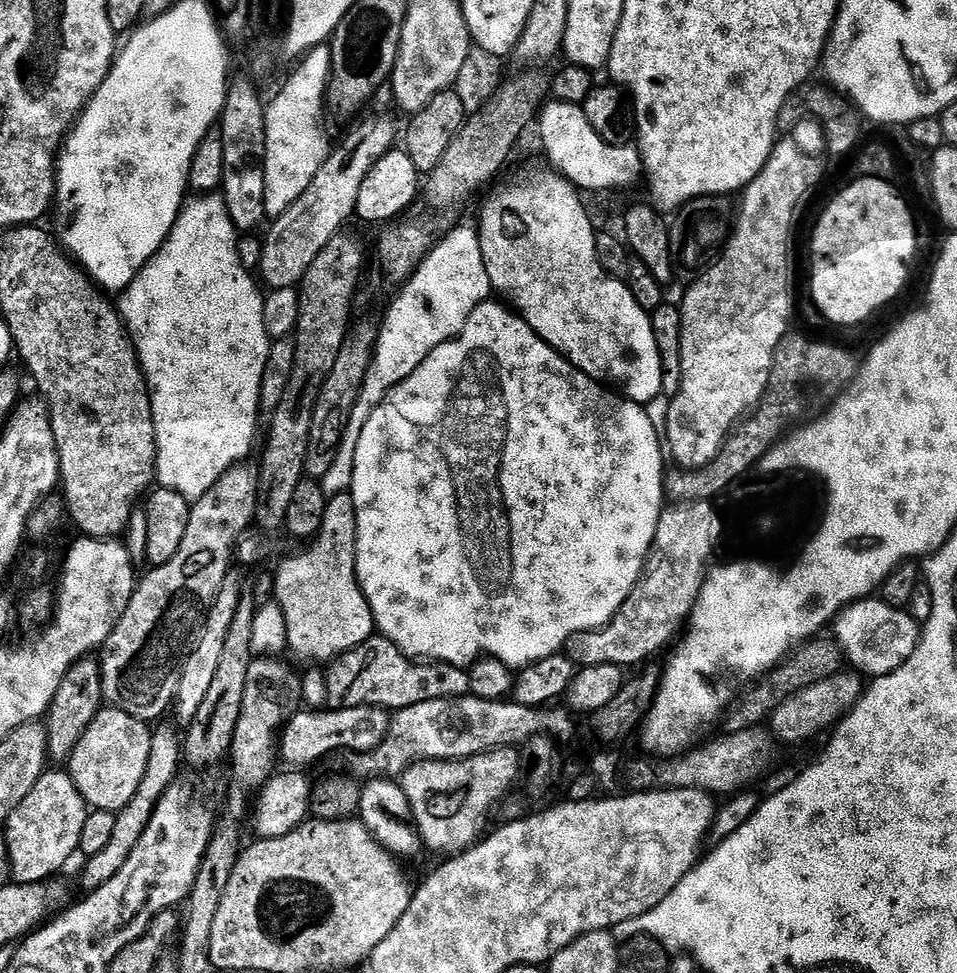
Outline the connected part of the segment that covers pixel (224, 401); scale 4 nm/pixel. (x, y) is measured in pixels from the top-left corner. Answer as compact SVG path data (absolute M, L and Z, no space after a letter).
M200 194L200 195L197 195L197 196L196 196L196 197L195 197L195 198L194 198L194 199L197 199L197 200L192 200L192 199L189 199L189 200L188 200L188 201L187 201L187 203L185 203L185 205L184 205L184 207L183 207L183 208L181 208L181 210L180 210L180 213L179 213L179 214L178 214L178 218L177 218L177 219L176 219L176 221L175 221L175 222L174 222L174 226L173 226L173 227L172 227L172 229L171 229L171 230L170 230L170 234L169 234L169 235L168 235L168 238L167 238L167 240L165 240L165 242L164 242L164 244L163 244L163 246L161 246L161 247L160 247L160 249L159 249L159 250L158 250L158 251L156 251L156 252L155 252L155 253L154 253L154 255L153 255L153 256L151 256L151 258L150 258L150 259L149 259L149 260L148 260L148 261L147 261L147 262L146 262L146 263L144 263L144 265L142 265L142 266L141 266L141 268L139 268L139 269L138 269L138 271L137 271L137 274L136 274L136 276L135 276L135 277L134 277L134 279L133 279L133 280L131 280L131 281L130 281L130 282L129 282L129 283L128 283L128 287L127 287L127 288L125 288L125 289L124 289L124 291L123 291L123 293L122 293L122 295L121 295L121 296L120 296L120 297L119 297L119 300L120 300L120 299L121 299L121 300L120 300L120 304L119 304L119 303L118 303L118 311L119 311L119 313L120 313L120 315L121 315L121 317L122 317L122 319L123 319L123 322L124 322L124 326L125 326L125 328L127 328L127 330L128 330L128 335L129 335L129 336L131 336L131 337L132 337L132 345L134 345L134 346L135 346L135 347L136 347L136 354L137 354L137 356L139 356L139 358L140 358L140 367L141 367L141 368L143 368L143 370L144 370L144 378L145 378L145 380L147 380L147 381L148 381L148 393L149 393L149 394L150 394L150 398L151 398L151 399L152 399L152 417L153 417L153 418L154 418L154 434L155 434L155 435L156 435L156 480L157 480L157 481L158 481L158 484L159 484L159 487L162 487L162 488L169 488L169 489L170 489L170 490L174 490L174 491L175 491L175 492L177 492L177 493L178 493L178 494L182 494L182 495L183 495L183 496L184 496L184 497L186 497L186 498L187 498L187 500L189 500L189 502L195 502L195 501L198 501L198 500L200 500L200 499L201 499L201 498L202 498L202 497L204 497L204 495L206 495L206 494L207 494L207 493L208 493L208 492L209 492L209 490L210 490L210 489L211 489L211 488L213 488L213 487L214 487L214 486L215 486L215 484L216 484L216 483L217 483L217 482L218 482L218 481L219 481L219 480L221 480L221 479L222 479L222 477L223 477L223 476L225 476L225 475L226 475L226 474L227 474L227 473L228 473L228 472L229 472L229 471L230 471L230 470L231 470L231 469L232 469L232 468L235 468L235 467L237 467L237 465L239 465L239 464L240 464L240 463L241 463L241 462L244 462L244 461L247 461L247 460L244 460L244 459L246 459L246 458L247 458L247 456L248 456L248 455L250 455L250 454L251 454L251 452L252 452L252 443L254 443L254 442L255 442L255 440L256 440L256 416L257 416L257 417L258 417L258 409L259 409L259 407L260 407L260 387L261 387L261 386L262 386L262 370L266 370L266 362L267 362L267 361L268 361L268 350L269 350L269 347L270 347L270 339L269 339L269 336L268 336L268 334L267 334L267 328L266 328L266 322L265 322L265 321L264 321L264 320L263 320L263 308L264 308L264 301L265 301L265 297L266 297L266 296L265 296L265 293L264 293L264 292L263 292L263 291L261 291L261 289L260 289L260 288L259 288L259 287L258 287L258 284L257 284L257 281L256 281L256 280L255 280L255 279L254 279L254 276L253 276L253 280L254 280L254 281L252 281L252 276L251 276L251 274L250 274L250 273L248 273L248 272L247 272L247 270L246 270L246 269L244 269L244 264L243 264L243 262L242 262L242 261L240 261L240 256L239 256L239 252L240 252L240 248L239 248L239 246L238 246L238 245L236 245L236 239L238 239L238 233L237 233L237 230L236 230L236 227L234 227L234 225L233 225L233 224L232 224L232 219L231 219L231 218L230 218L230 214L229 214L229 213L228 213L228 211L227 211L227 210L226 210L226 206L225 206L225 205L224 205L224 198L223 198L223 195L220 195L220 194Z

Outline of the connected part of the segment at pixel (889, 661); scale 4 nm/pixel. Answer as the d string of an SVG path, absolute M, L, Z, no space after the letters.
M882 598L857 600L834 621L834 640L857 673L868 678L898 672L919 646L921 625L908 610L887 604Z

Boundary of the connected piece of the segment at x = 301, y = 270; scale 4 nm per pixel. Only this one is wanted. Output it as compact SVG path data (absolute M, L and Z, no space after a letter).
M372 120L364 124L353 136L344 140L340 149L329 151L326 162L314 174L310 186L294 201L272 225L267 225L264 249L260 252L260 276L263 287L268 290L296 288L301 278L310 270L310 262L322 254L326 245L341 235L344 223L356 216L358 190L366 182L366 174L387 152L397 147L396 124L392 120Z

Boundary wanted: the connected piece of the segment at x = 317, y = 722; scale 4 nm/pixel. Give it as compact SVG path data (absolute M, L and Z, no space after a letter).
M341 706L323 710L303 710L289 717L278 740L278 754L287 771L305 771L307 767L334 750L354 750L353 753L372 752L384 744L392 727L391 711L378 707Z

